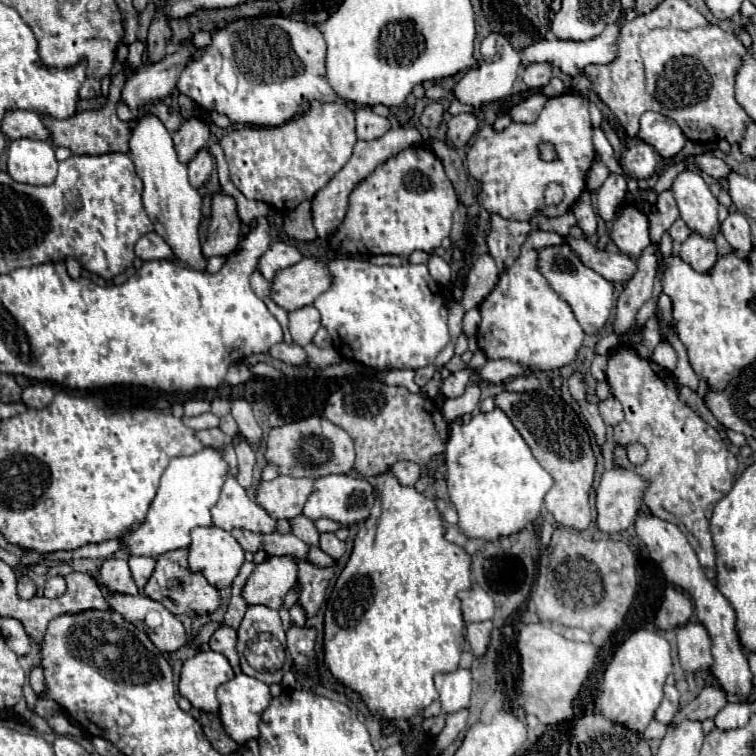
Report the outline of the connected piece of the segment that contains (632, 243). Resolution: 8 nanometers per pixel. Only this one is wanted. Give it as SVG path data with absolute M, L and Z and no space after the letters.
M624 205L612 225L612 241L624 253L642 253L652 243L648 237L648 217L636 205Z

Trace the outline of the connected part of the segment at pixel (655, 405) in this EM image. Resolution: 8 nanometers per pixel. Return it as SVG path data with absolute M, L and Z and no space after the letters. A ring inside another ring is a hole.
M616 349L610 355L606 377L612 395L622 403L624 421L614 427L614 459L620 467L632 469L650 481L644 501L652 515L666 519L666 511L678 519L688 533L692 533L696 555L702 567L716 567L716 549L710 533L710 519L714 505L732 489L736 457L726 449L726 443L704 423L686 403L678 399L678 385L670 371L654 361L640 359L634 349ZM642 443L646 447L646 461L632 465L626 447Z

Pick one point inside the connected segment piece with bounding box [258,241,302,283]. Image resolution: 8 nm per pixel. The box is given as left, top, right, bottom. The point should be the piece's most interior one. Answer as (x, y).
(280, 254)

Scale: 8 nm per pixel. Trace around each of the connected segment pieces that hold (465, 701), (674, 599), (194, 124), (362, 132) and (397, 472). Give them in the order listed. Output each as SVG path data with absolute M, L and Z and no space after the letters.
M470 669L436 673L434 683L440 693L440 703L442 703L444 713L456 713L456 711L470 705L470 693L472 693Z
M668 587L664 591L664 601L654 623L658 629L668 631L688 623L690 615L692 615L692 601L686 595L678 593L674 587Z
M190 117L186 119L180 129L172 135L178 157L182 163L188 163L202 147L208 145L208 137L210 137L210 129L204 121Z
M362 107L356 111L356 135L362 141L372 141L384 135L390 129L390 121L386 117L376 115L370 107Z
M400 461L400 463L394 463L390 467L390 473L400 481L400 485L414 485L418 479L420 479L420 469L416 463L410 463L410 461Z

